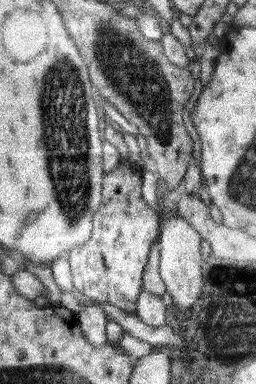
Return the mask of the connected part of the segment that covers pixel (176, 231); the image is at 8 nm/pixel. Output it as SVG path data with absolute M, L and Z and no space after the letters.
M178 214L175 216L166 216L165 225L160 229L159 243L161 246L161 261L160 261L160 273L165 285L166 291L171 295L172 301L176 303L179 311L189 311L189 307L201 297L201 273L199 273L199 263L201 263L201 257L199 257L199 234L191 224L187 223Z

